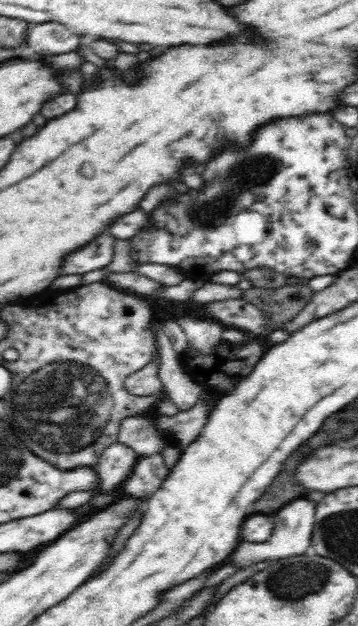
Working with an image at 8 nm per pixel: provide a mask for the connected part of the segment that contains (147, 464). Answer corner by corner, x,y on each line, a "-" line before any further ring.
159,454
143,456
140,459
141,461
136,463
131,475
124,481
120,492
147,499
161,487
170,470
165,466
163,456

